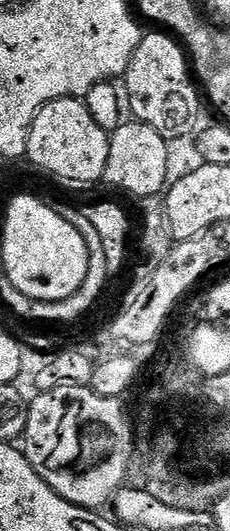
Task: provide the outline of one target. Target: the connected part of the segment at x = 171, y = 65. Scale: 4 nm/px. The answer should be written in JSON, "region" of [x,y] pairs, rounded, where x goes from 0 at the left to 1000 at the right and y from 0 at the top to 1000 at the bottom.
{"region":[[[700,60],[617,66],[535,145],[535,173],[552,183],[557,209],[565,203],[609,232],[657,237],[657,245],[687,249],[722,267],[757,267],[800,256],[835,258],[861,247],[878,183],[830,141],[809,92],[748,66]]]}

